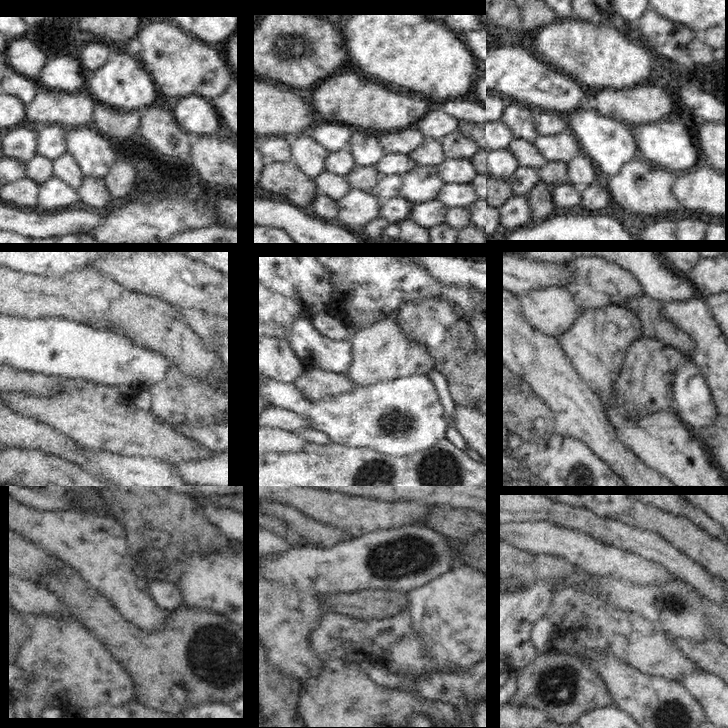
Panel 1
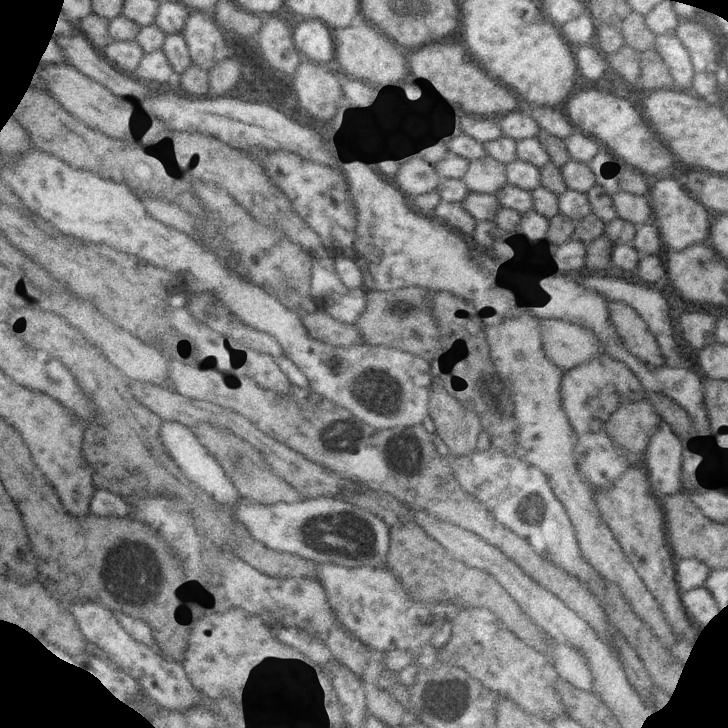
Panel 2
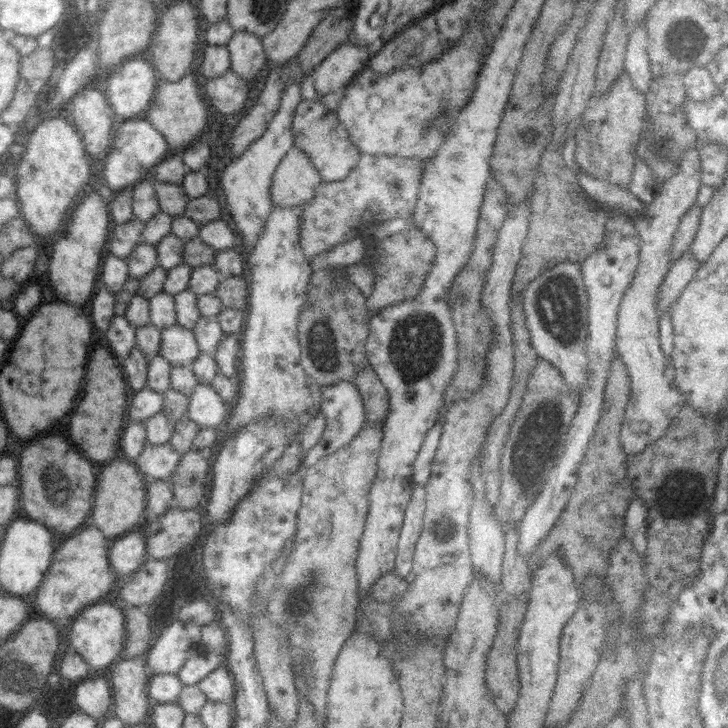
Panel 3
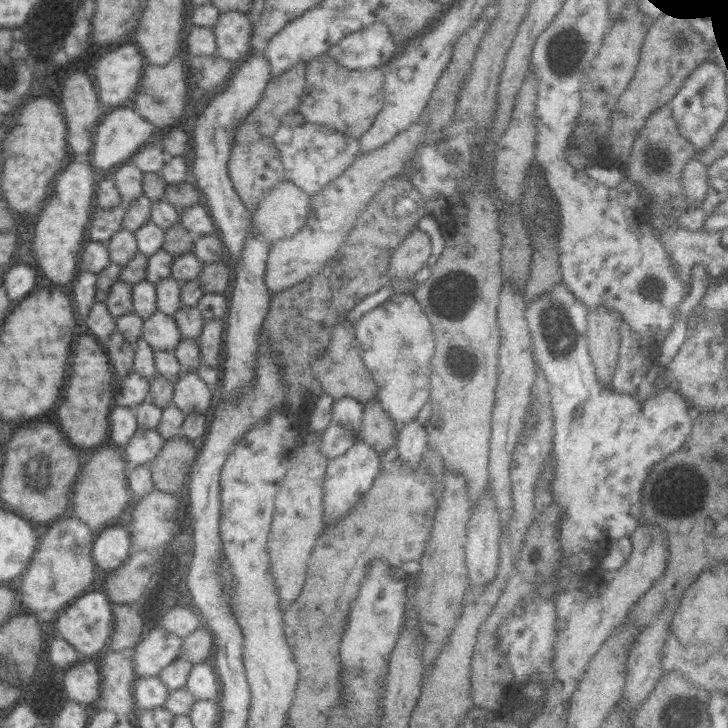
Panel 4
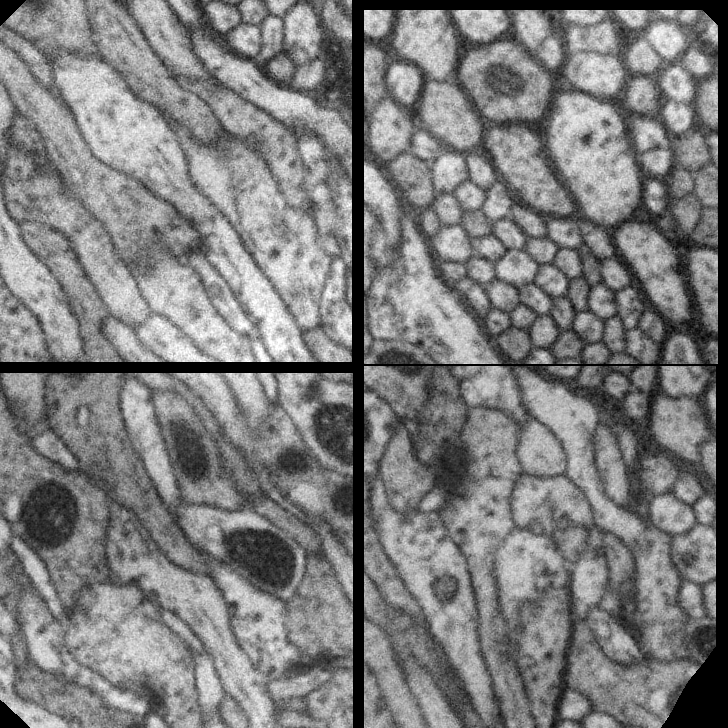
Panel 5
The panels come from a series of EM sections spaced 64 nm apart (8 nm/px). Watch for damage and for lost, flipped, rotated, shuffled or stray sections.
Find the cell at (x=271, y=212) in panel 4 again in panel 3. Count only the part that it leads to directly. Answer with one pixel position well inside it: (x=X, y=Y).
(x=296, y=180)

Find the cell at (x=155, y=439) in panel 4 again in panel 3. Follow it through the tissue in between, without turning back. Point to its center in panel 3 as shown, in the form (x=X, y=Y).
(x=158, y=462)

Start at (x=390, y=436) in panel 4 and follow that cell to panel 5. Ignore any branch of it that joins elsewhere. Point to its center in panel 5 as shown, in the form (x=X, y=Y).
(x=332, y=356)

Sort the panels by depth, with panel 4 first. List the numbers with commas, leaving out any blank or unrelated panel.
4, 1, 2, 5, 3

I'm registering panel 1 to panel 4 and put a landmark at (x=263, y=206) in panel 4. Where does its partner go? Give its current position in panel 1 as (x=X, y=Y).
(x=548, y=286)

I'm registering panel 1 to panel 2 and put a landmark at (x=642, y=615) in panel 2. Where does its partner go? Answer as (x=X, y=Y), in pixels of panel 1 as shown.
(x=716, y=543)

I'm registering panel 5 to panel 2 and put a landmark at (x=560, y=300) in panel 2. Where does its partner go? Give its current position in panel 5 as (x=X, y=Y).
(x=547, y=401)

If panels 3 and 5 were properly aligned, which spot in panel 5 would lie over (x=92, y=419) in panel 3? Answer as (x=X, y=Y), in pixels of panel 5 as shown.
(x=520, y=155)

